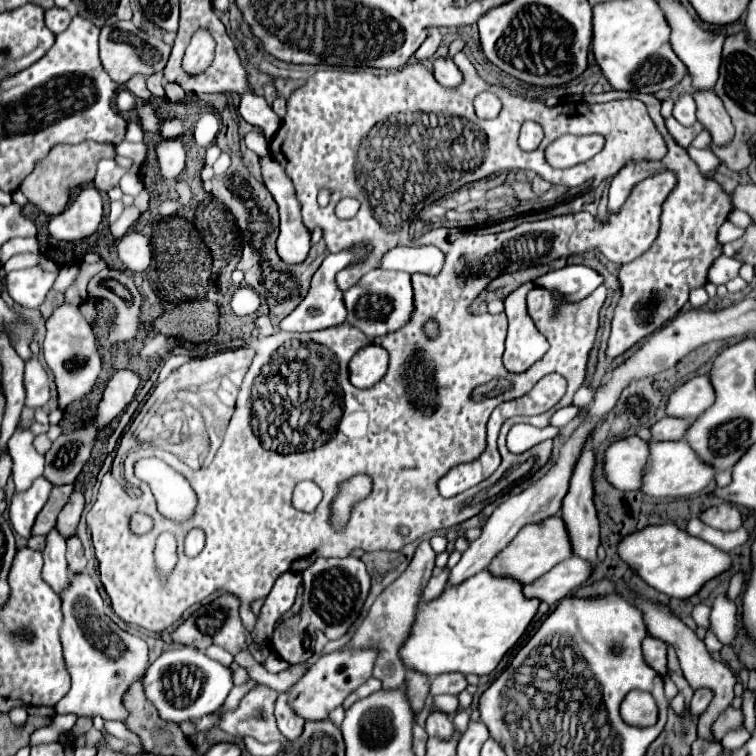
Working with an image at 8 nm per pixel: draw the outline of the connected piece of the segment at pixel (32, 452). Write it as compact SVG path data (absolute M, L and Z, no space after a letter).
M17 428L7 446L13 458L15 488L25 490L37 476L43 474L45 458L33 448L33 434L29 430Z

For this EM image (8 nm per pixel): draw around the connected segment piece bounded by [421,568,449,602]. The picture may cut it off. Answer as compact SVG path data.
M445 568L439 576L433 576L431 580L429 580L429 584L427 584L427 588L423 590L423 602L429 602L429 600L433 600L435 596L439 596L441 592L443 592L443 584L447 582L447 576L449 576L449 570Z

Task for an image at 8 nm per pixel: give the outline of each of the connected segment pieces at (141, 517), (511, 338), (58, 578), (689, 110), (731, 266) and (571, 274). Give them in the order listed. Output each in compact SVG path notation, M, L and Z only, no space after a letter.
M133 514L131 522L129 522L129 528L131 528L131 532L135 536L143 536L143 534L151 532L153 522L151 522L151 518L147 514Z
M527 282L505 298L509 334L507 334L503 364L509 372L517 374L531 368L549 350L549 342L543 338L543 334L535 330L535 324L527 312L527 294L533 288L535 284Z
M53 528L47 534L47 546L43 550L45 566L43 566L43 578L45 582L55 590L61 592L69 584L69 570L65 560L65 536Z
M685 94L685 96L679 96L677 102L675 102L675 108L673 108L673 116L683 124L683 126L693 126L697 122L695 118L695 100L691 98L691 94Z
M721 256L721 260L717 260L717 262L713 264L713 268L709 270L709 282L713 282L715 286L725 284L729 278L735 278L735 276L737 276L739 266L741 266L741 262L731 260L731 258L727 258L727 256Z
M565 266L561 270L553 270L535 280L537 286L547 288L555 296L569 300L569 302L587 298L603 282L605 278L589 266Z

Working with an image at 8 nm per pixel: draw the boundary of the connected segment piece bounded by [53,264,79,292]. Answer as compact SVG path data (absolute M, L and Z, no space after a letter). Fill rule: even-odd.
M77 264L77 268L75 268L75 266L65 266L65 268L61 268L61 272L59 272L57 282L53 284L53 288L65 292L65 290L69 288L69 284L73 284L73 280L77 280L77 272L79 272L79 264Z

